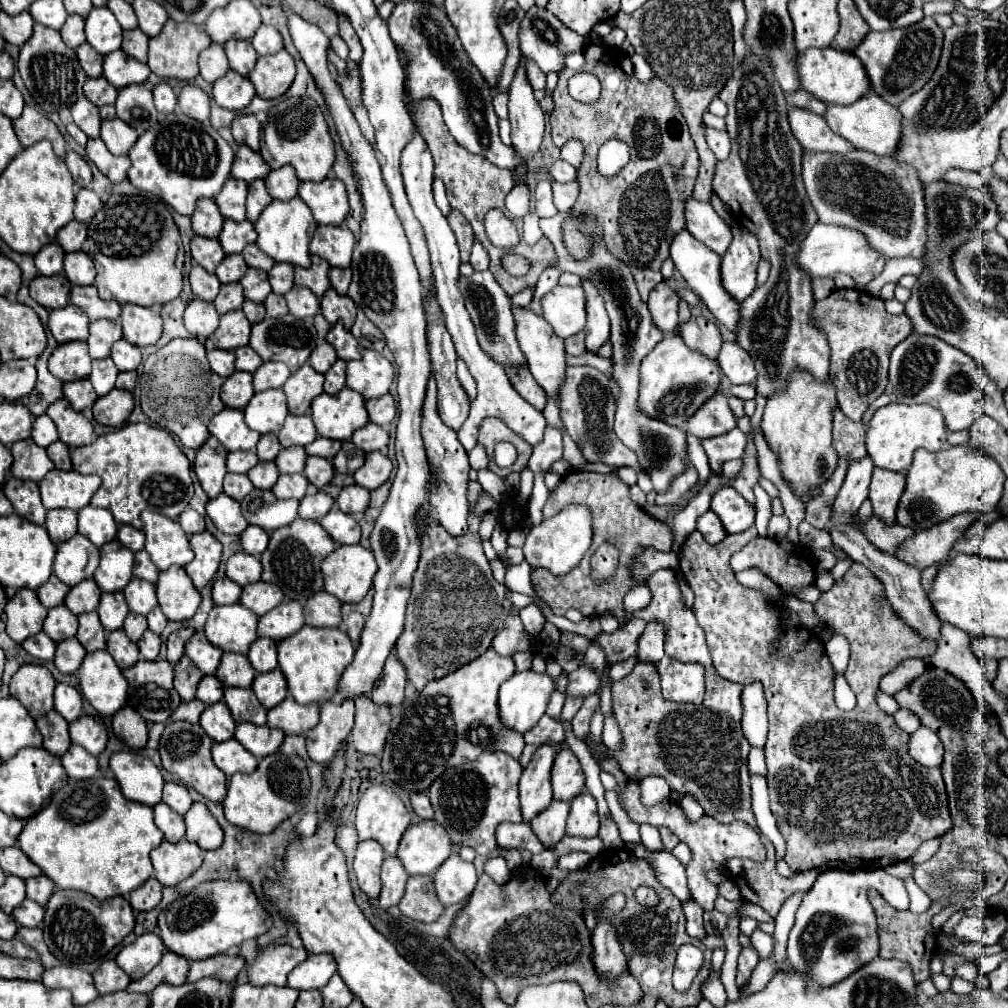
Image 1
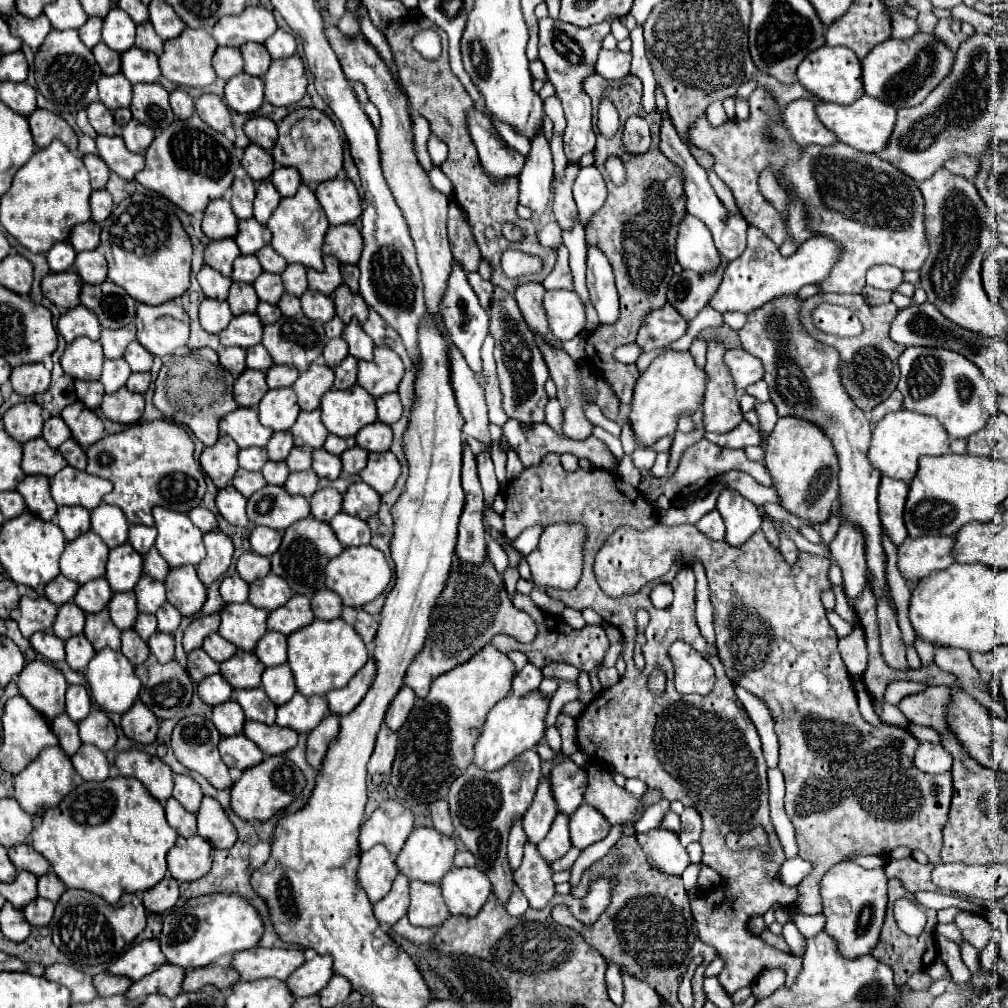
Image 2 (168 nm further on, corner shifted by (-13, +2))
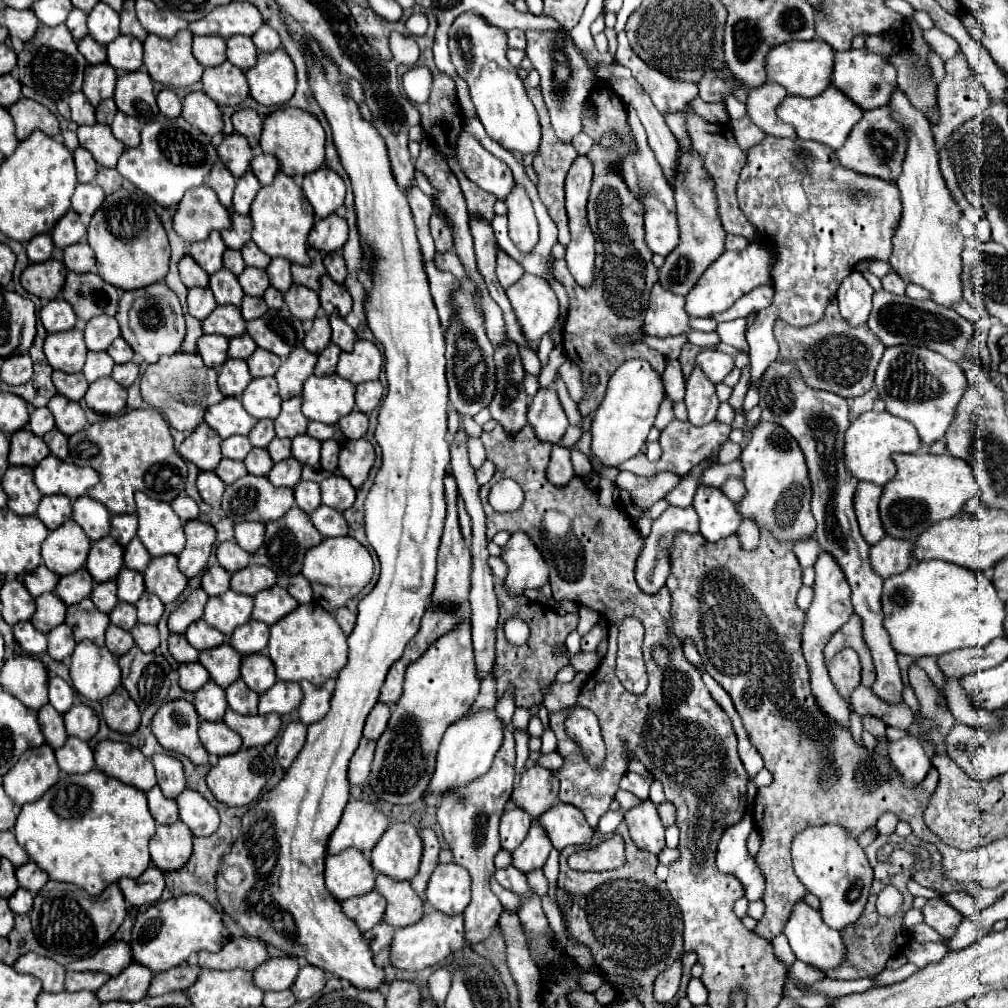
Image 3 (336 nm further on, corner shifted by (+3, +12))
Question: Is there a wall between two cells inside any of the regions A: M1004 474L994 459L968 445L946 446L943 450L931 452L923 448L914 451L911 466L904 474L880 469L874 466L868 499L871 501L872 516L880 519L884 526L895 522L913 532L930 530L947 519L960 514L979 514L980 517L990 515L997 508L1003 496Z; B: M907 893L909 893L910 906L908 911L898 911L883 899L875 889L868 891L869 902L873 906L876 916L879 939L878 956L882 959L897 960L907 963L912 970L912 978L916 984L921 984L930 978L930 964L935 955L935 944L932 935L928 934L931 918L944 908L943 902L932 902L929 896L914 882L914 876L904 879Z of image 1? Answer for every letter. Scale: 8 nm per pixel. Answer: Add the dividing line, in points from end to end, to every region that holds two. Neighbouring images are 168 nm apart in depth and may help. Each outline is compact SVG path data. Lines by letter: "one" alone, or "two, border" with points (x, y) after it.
A: two, border (905, 473), (903, 489), (895, 508), (896, 521)
B: two, border (932, 902), (929, 908), (923, 912), (916, 913), (909, 910)

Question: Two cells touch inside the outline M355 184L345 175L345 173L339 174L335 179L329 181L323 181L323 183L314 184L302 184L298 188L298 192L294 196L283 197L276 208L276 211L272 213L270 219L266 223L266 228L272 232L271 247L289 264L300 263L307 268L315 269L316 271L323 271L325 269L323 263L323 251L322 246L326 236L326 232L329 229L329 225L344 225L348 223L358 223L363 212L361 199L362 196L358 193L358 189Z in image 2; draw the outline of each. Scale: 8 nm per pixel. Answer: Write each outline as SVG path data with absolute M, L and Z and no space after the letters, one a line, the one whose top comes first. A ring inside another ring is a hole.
M343 172L335 179L313 185L329 225L355 224L360 221L362 196L354 185Z
M302 184L294 196L283 197L266 223L272 232L271 247L289 264L300 263L307 268L323 271L322 246L329 229L329 222L312 185Z

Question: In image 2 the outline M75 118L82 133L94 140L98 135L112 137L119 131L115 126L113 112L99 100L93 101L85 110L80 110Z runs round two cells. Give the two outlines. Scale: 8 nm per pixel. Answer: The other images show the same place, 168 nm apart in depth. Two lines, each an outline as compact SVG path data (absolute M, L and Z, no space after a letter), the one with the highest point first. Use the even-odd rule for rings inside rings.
M93 101L85 111L87 111L92 128L96 130L98 135L112 137L118 133L119 129L115 126L113 112L108 110L102 101Z
M80 110L80 112L76 115L76 123L78 123L79 129L82 130L82 133L85 135L88 135L88 137L91 137L92 139L97 139L98 133L96 133L96 130L92 128L92 125L87 117L87 111Z

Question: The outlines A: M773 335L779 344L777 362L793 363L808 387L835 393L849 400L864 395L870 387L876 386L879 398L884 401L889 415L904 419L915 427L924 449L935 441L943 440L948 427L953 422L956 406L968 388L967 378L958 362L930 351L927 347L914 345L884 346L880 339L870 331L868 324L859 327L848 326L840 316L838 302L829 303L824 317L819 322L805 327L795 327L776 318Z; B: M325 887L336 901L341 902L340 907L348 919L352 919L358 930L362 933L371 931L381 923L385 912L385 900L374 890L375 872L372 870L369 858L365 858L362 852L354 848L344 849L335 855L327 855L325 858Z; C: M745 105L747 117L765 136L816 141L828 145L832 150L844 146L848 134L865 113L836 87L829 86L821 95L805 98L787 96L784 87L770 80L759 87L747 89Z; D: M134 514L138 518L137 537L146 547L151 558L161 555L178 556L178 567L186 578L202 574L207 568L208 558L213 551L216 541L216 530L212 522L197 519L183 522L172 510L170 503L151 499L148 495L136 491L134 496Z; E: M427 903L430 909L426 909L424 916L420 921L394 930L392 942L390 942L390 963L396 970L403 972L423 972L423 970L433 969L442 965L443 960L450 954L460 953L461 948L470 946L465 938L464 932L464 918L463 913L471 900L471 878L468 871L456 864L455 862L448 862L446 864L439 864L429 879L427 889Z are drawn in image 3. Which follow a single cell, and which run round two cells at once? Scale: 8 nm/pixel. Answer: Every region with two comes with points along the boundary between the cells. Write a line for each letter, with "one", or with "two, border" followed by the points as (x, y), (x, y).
A: two, border (887, 347), (879, 358), (874, 370), (875, 385)
B: two, border (373, 890), (369, 890), (365, 894), (351, 896), (341, 902)
C: two, border (786, 95), (775, 109), (775, 113), (793, 129), (796, 137)
D: two, border (184, 523), (182, 530), (185, 536), (185, 544), (179, 555)
E: two, border (430, 908), (436, 908), (446, 914), (462, 914)

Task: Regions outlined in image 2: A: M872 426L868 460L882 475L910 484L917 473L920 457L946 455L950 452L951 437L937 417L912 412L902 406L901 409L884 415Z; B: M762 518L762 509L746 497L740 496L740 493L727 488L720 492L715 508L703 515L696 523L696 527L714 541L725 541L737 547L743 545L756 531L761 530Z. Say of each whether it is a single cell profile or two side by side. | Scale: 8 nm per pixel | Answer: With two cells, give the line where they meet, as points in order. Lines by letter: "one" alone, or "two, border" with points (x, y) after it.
A: one
B: two, border (716, 508), (724, 524), (723, 540)

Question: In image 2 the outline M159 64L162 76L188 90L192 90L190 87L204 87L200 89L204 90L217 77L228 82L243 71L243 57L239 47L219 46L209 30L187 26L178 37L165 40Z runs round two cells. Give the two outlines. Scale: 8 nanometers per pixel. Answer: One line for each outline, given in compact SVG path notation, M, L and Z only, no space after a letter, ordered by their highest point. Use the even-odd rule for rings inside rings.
M186 26L183 33L180 33L178 37L165 40L164 50L159 57L162 76L188 90L192 90L190 87L204 87L200 90L208 88L217 78L212 60L218 46L216 39L209 30Z
M218 46L213 55L212 65L217 77L228 82L231 77L243 71L243 57L241 57L240 48Z

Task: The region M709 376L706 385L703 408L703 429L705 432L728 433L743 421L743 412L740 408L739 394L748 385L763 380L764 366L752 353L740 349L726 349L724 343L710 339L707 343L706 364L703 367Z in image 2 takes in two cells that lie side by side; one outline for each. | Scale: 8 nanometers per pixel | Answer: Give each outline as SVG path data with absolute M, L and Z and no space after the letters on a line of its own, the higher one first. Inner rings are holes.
M710 339L707 343L706 364L703 367L709 376L706 385L704 402L701 405L703 408L703 429L705 432L713 433L728 433L743 421L743 412L740 408L739 394L733 384L733 377L724 364L724 354L726 354L726 346L720 341Z
M743 346L740 349L728 349L724 354L724 364L727 365L733 377L733 384L740 392L764 378L761 361L752 356L752 353L745 352Z

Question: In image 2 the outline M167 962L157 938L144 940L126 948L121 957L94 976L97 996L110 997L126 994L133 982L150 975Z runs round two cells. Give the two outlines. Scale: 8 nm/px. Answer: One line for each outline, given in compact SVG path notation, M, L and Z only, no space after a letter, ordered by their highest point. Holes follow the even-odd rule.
M153 938L126 948L121 957L107 965L106 970L113 975L129 977L132 982L136 982L157 971L166 962L157 938Z
M107 970L99 972L94 976L93 985L96 987L97 996L110 997L126 994L133 982L129 977L113 975Z

